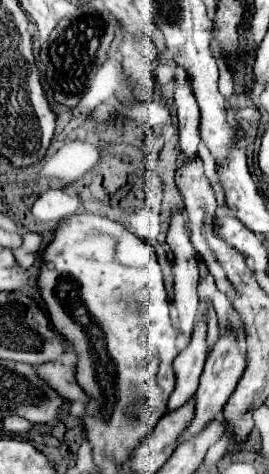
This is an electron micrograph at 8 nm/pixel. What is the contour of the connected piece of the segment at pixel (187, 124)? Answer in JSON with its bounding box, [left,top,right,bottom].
[175,82,199,156]

